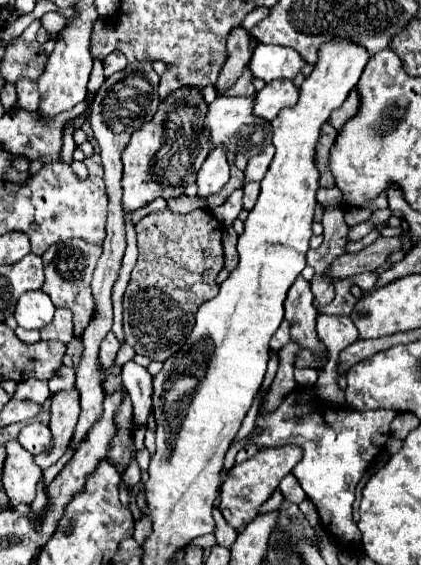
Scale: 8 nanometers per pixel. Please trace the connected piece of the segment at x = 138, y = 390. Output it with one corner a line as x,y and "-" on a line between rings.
133,361
123,365
123,385
131,397
133,403
133,417
131,421
135,421
135,425
131,429
139,429
139,427
147,427
147,419
151,413
151,381
153,377
149,375
149,371

